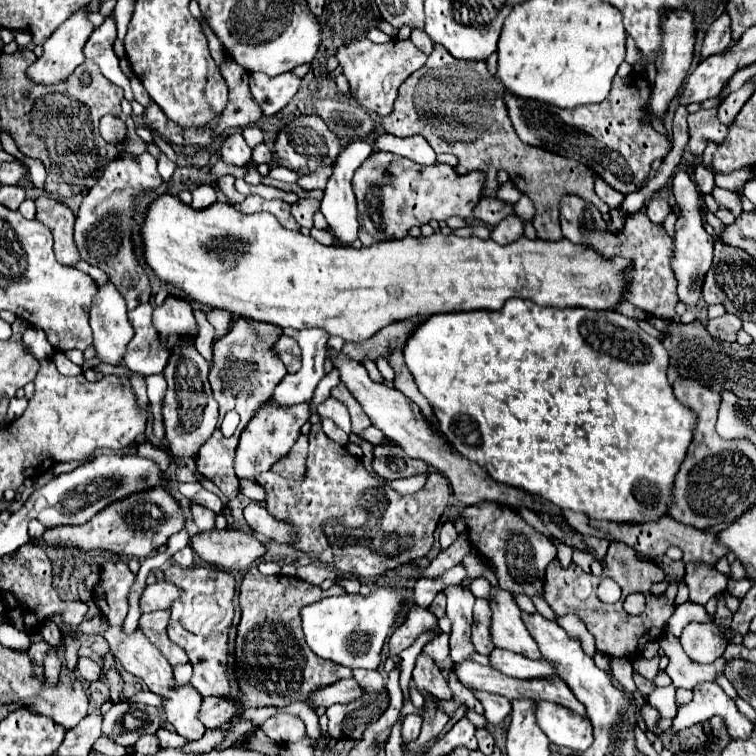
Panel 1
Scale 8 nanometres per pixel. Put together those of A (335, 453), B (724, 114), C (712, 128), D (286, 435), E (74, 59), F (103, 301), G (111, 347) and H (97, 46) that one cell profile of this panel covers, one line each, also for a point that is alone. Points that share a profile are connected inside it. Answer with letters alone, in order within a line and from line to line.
A
B
C
D
E
F G
H

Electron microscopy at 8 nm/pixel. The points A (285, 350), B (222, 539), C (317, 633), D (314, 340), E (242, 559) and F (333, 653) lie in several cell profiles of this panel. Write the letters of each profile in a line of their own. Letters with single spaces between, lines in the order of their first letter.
A
B E
C F
D

